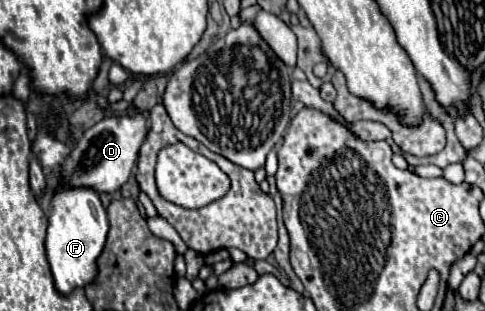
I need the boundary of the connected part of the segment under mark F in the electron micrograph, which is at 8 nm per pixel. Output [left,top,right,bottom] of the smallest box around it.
[45,188,109,294]

